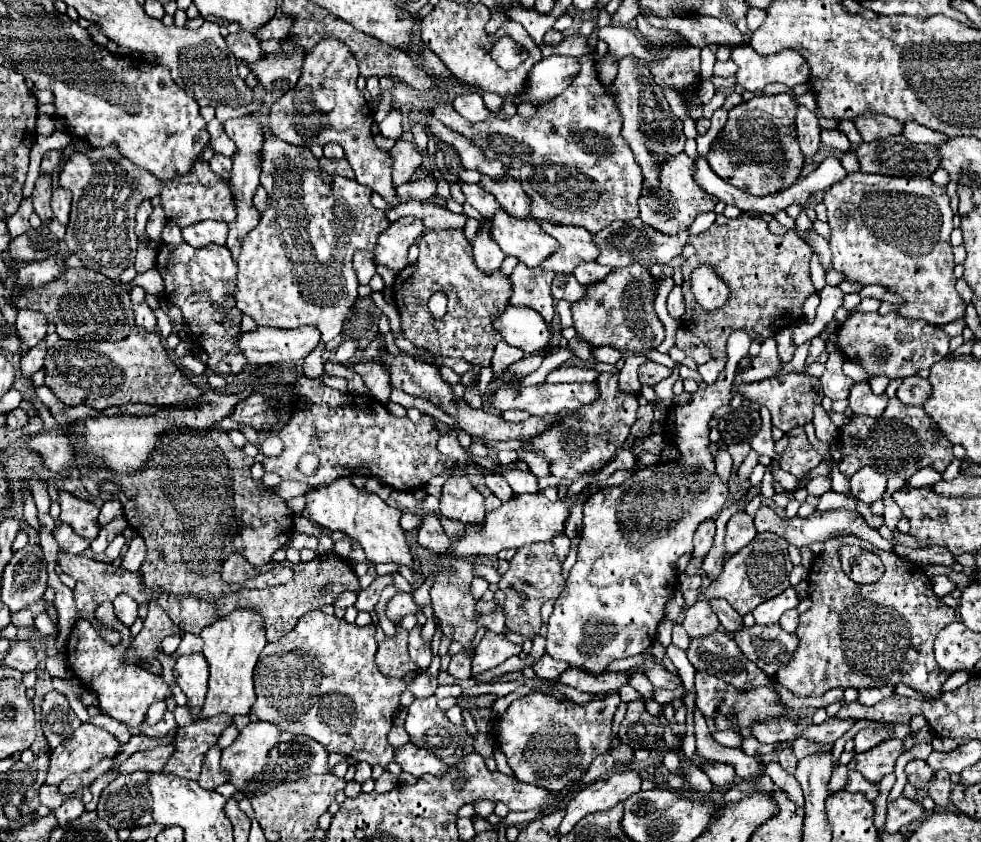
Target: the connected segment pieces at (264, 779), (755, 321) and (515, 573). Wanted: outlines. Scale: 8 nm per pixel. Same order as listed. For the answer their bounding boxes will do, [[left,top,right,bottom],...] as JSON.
[[222,721,348,799],[682,213,812,359],[498,543,566,639]]

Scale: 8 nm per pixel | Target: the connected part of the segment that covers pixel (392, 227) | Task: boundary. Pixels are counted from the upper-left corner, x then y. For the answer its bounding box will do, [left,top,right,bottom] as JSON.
[374,217,424,273]

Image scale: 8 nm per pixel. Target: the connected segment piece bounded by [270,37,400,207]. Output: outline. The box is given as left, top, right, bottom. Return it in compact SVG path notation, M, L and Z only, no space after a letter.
M326 37L314 49L304 53L302 75L294 89L282 95L270 109L270 131L286 143L292 145L326 145L338 143L342 145L346 159L350 161L356 181L374 189L382 195L388 205L398 205L396 189L392 185L392 159L390 151L384 151L374 145L370 127L374 123L374 115L364 99L364 95L356 87L358 79L358 63L352 51L338 39Z

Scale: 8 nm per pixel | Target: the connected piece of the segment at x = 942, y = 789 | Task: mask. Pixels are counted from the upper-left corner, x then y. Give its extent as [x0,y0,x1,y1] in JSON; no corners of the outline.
[928,771,952,807]

